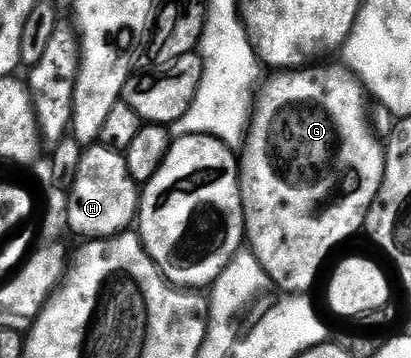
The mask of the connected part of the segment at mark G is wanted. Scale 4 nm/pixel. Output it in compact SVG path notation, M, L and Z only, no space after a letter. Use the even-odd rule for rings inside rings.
M312 64L307 68L293 68L290 70L280 70L279 72L273 73L276 74L272 79L269 80L268 83L265 84L264 87L261 85L259 87L258 93L254 98L254 109L251 112L251 121L250 128L246 134L246 144L249 144L248 147L245 145L243 147L244 155L241 153L239 155L238 161L240 164L240 195L242 196L242 204L244 205L244 232L246 235L246 246L250 253L253 254L254 257L258 260L258 264L262 267L265 272L270 276L270 280L276 283L279 289L290 293L290 294L303 294L307 295L309 293L308 289L311 288L312 285L316 282L316 277L320 274L320 269L324 266L324 261L328 258L328 253L331 252L332 249L335 248L339 242L344 242L347 238L352 238L356 233L363 231L365 229L367 220L368 220L368 210L374 204L374 200L378 196L378 188L382 188L382 180L384 179L384 147L385 143L383 141L380 142L376 139L376 134L372 131L372 126L368 123L368 102L369 99L366 97L366 91L364 89L363 82L360 81L359 78L356 77L355 74L352 73L351 70L348 69L347 66L343 64L337 64L337 66L316 66L320 64ZM262 130L262 144L260 146L260 154L258 154L258 150L256 148L258 144L258 134L257 132Z

